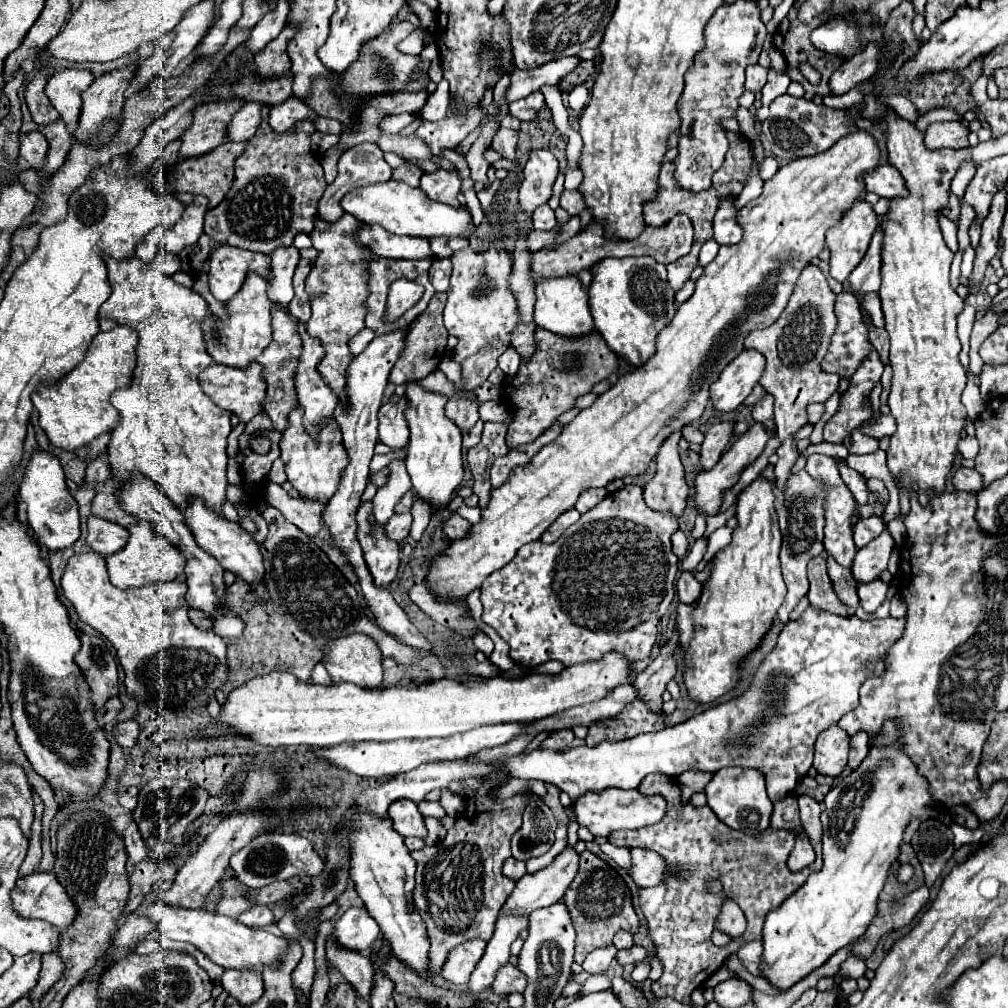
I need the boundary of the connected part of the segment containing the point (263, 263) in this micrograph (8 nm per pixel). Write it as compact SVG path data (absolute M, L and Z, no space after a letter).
M220 246L210 252L210 290L214 298L226 302L242 288L246 276L254 272L264 280L270 280L270 264L266 254L254 254L250 250L238 250L230 246Z

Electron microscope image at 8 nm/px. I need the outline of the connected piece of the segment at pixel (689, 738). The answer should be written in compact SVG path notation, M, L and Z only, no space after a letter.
M808 608L798 620L788 622L780 632L780 642L776 648L760 662L750 688L738 696L728 700L726 704L716 704L686 722L664 728L660 732L638 734L620 742L602 742L594 748L578 746L566 752L554 750L534 750L530 754L518 754L498 764L498 768L508 768L510 776L524 780L542 780L558 786L568 792L572 804L566 808L568 816L568 844L576 844L580 824L572 816L574 802L586 792L598 792L610 786L616 788L638 788L640 782L652 774L682 774L686 770L706 770L716 772L724 766L740 766L740 768L756 768L766 776L766 790L772 802L778 802L794 792L796 784L808 774L812 766L812 752L816 736L830 724L838 722L846 712L858 706L858 690L864 680L870 676L882 676L886 668L886 654L890 646L902 636L906 628L906 618L876 618L876 620L860 620L856 616L838 616L818 612Z

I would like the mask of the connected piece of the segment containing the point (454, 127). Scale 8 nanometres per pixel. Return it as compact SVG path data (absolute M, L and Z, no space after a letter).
M452 104L448 108L448 116L440 122L428 122L424 120L422 126L416 130L416 134L428 142L430 150L436 154L436 156L442 156L440 150L442 148L450 148L450 150L456 150L460 146L460 142L478 126L478 122L484 118L484 114L490 112L492 116L496 114L496 108L494 104L488 108L488 110L482 110L480 106L476 106L472 112L468 112L464 118L456 118L454 112L452 112Z

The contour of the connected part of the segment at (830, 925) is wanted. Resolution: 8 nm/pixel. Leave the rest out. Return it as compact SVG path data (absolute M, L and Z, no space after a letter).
M892 720L882 724L882 732L872 740L868 756L862 764L852 770L852 774L842 778L842 784L834 786L826 794L826 806L822 806L822 848L824 848L824 866L818 874L812 874L802 888L798 888L786 904L770 910L764 924L764 978L770 980L780 990L788 990L794 982L810 974L814 968L822 966L838 948L850 944L854 938L860 938L870 926L878 896L888 880L890 868L898 862L902 834L912 818L940 818L940 812L934 806L928 780L918 772L918 766L908 758L906 748L898 742L898 726Z

